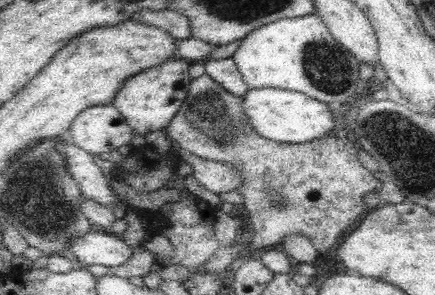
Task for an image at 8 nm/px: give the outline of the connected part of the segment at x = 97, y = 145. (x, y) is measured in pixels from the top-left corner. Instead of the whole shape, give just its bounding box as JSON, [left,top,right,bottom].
[68,104,132,155]

